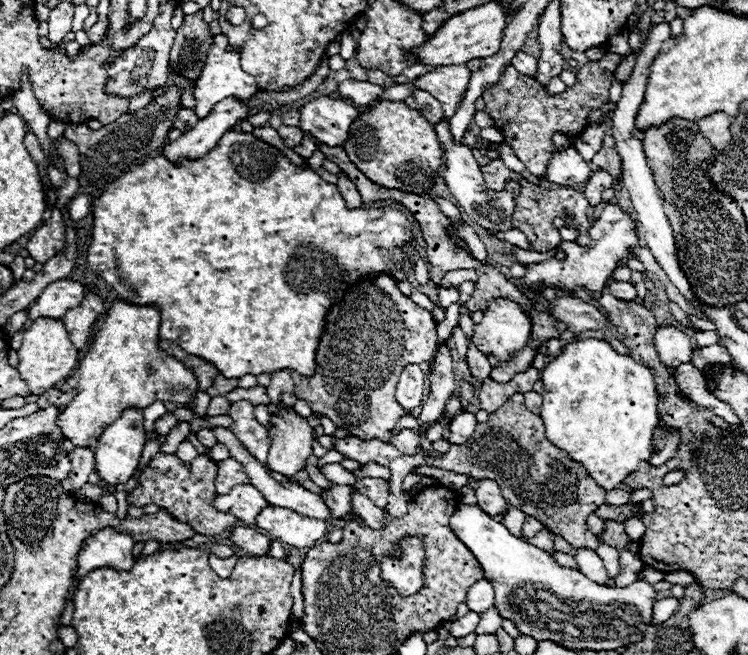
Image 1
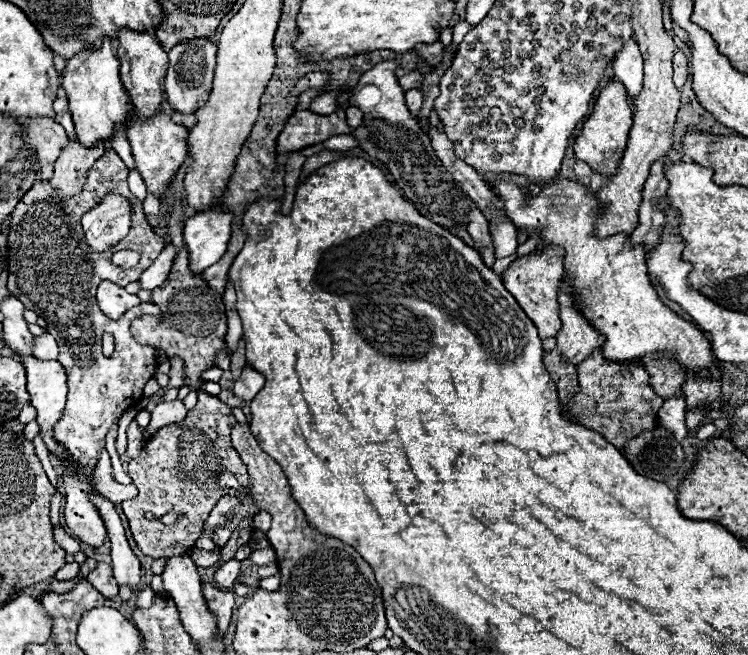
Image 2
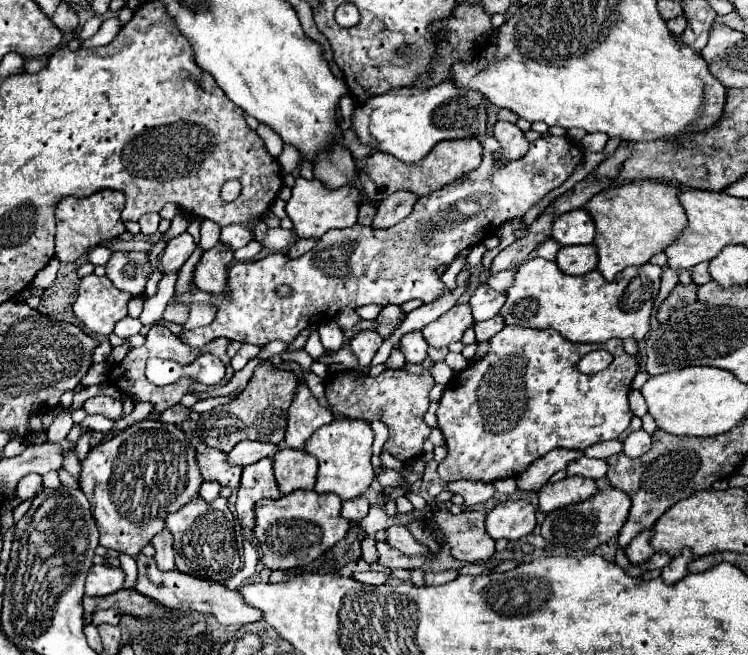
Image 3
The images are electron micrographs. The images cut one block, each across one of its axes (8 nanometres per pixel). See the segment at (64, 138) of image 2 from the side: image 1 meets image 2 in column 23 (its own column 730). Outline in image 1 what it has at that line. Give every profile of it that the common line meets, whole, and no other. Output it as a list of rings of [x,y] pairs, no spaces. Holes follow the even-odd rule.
[[[716,112],[716,114],[702,118],[696,124],[698,124],[700,132],[710,140],[712,148],[722,150],[730,142],[730,122],[732,122],[732,118],[728,114]]]

